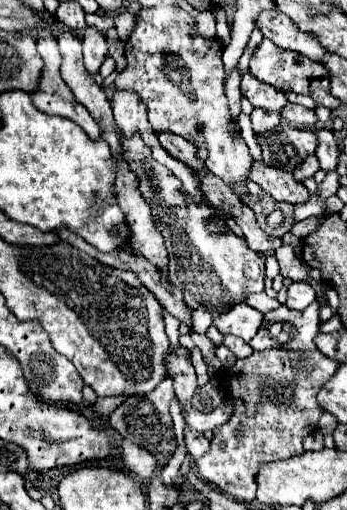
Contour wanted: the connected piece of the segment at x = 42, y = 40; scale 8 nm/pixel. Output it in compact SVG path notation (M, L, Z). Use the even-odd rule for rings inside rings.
M38 27L38 51L40 51L40 57L44 59L44 71L42 71L42 75L40 75L40 79L38 79L36 91L30 93L34 107L40 109L42 113L48 113L48 115L66 117L66 119L78 123L78 125L86 131L86 135L88 135L90 139L98 139L98 137L100 137L100 129L98 129L96 121L92 119L92 115L88 115L88 109L84 109L84 105L80 105L80 103L74 101L76 97L72 95L72 91L68 89L68 85L66 85L64 79L60 77L62 55L60 55L60 51L58 51L56 39L50 35L50 29L46 29L46 27Z

